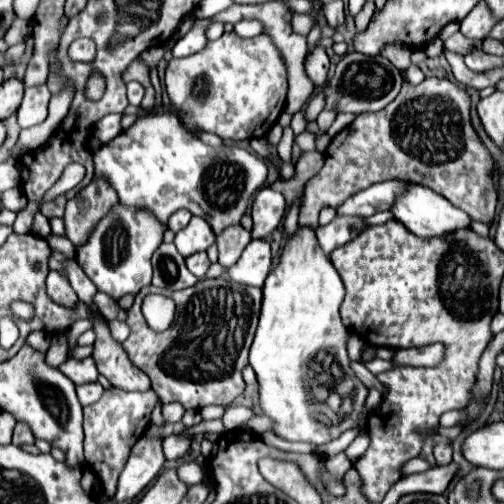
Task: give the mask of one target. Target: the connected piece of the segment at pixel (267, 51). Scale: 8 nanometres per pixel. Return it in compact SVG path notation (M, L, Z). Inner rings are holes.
M225 32L221 38L187 58L173 58L167 66L165 86L171 104L179 110L183 126L213 132L225 140L263 138L277 122L287 98L287 66L267 34L241 38Z

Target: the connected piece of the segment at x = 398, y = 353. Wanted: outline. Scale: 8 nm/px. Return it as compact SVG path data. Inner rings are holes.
M431 344L423 348L407 348L395 350L391 362L395 366L435 366L443 358L443 346Z

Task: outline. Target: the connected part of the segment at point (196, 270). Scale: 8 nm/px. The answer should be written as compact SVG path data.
M199 252L199 254L193 254L193 256L187 258L187 268L189 268L197 278L203 278L203 276L205 276L209 264L211 264L211 262L209 262L209 258L207 258L205 252Z

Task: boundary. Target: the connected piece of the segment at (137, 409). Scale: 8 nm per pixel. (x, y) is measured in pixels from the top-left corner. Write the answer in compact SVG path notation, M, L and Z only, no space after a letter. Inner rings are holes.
M109 388L109 390L105 390L105 394L99 402L83 408L85 458L91 464L91 468L97 472L97 476L99 476L101 484L105 486L105 490L109 492L109 496L113 496L113 492L115 492L117 478L119 478L121 470L125 468L125 462L131 454L133 444L145 434L145 430L149 426L151 408L155 406L155 402L157 402L157 396L153 390L141 394L141 392L123 392L119 388Z

